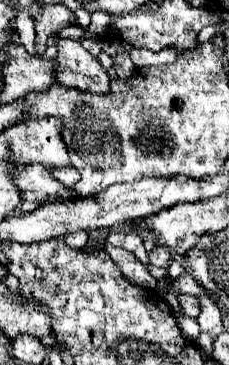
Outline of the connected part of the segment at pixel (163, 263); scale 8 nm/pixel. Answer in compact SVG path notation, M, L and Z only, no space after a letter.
M156 246L156 248L150 252L150 264L152 264L152 266L158 266L158 268L170 268L170 264L172 264L170 250L164 248L164 246Z

